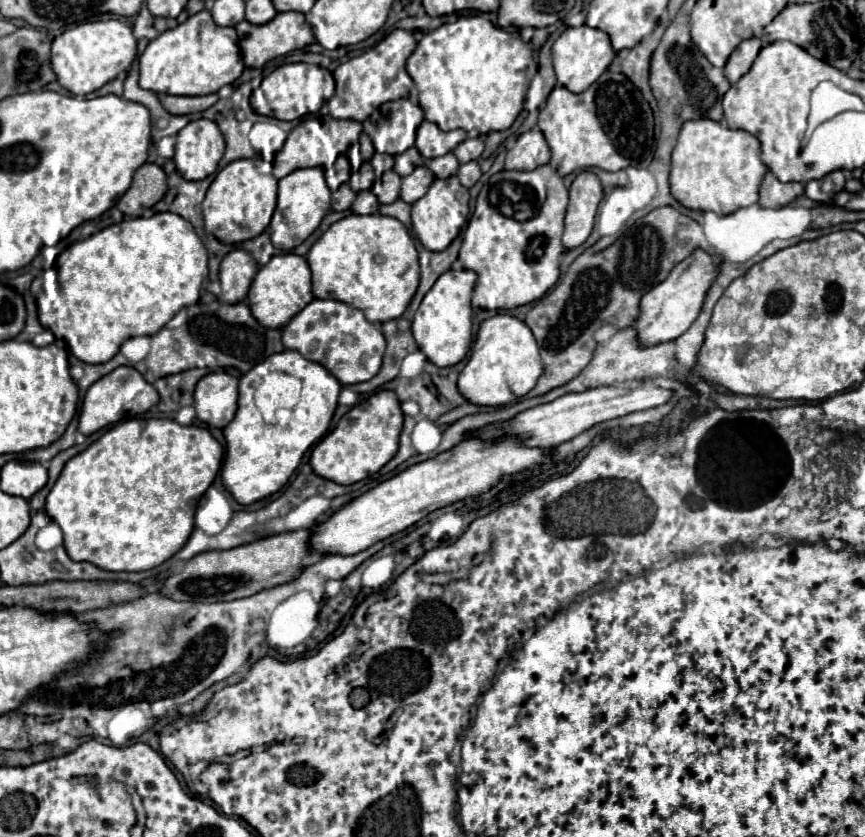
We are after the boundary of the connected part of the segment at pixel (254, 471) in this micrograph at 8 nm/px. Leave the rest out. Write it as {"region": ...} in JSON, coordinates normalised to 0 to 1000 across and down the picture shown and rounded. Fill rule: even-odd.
{"region":[[[345,421],[314,423],[312,428],[308,428],[277,452],[277,476],[273,497],[257,514],[261,526],[257,578],[271,593],[273,600],[291,602],[331,581],[338,564],[345,559],[351,540],[379,516],[382,502],[391,485],[393,466],[395,466],[393,456],[375,437],[349,428]],[[294,468],[296,468],[296,480],[294,480]],[[345,471],[347,478],[340,487],[321,490],[324,473],[326,480],[328,476],[335,476],[335,480],[340,480],[338,476],[345,476]],[[301,490],[305,492],[305,497],[312,497],[312,490],[319,490],[317,492],[319,504],[317,507],[308,504]]]}

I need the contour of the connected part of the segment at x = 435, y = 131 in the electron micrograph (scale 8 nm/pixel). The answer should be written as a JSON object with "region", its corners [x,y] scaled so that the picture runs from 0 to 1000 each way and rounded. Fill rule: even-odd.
{"region":[[[490,143],[481,155],[481,177],[492,191],[523,182],[534,167],[539,167],[536,155],[513,158],[502,146],[495,143]]]}

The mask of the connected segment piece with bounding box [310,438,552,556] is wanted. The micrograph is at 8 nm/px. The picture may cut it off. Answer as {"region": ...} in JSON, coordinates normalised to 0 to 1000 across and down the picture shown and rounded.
{"region":[[[580,523],[576,533],[562,533],[562,538],[557,538],[553,528],[534,528],[534,533],[525,533],[520,540],[511,540],[499,550],[479,554],[451,573],[439,576],[437,581],[405,597],[379,621],[365,626],[358,633],[358,657],[365,662],[393,664],[414,662],[430,650],[469,633],[506,607],[564,588],[578,573],[578,569],[597,566],[629,552],[634,540],[638,538],[603,538],[594,523]]]}

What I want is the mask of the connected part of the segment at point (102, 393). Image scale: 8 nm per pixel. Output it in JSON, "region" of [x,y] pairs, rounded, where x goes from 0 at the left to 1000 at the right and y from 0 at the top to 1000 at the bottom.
{"region":[[[136,437],[134,442],[129,442],[127,447],[118,449],[116,454],[111,454],[99,473],[97,473],[97,480],[95,480],[95,490],[92,490],[92,502],[90,502],[90,514],[97,519],[97,521],[104,521],[127,507],[134,507],[143,499],[150,499],[150,497],[157,497],[157,495],[164,495],[169,492],[171,487],[176,487],[178,483],[183,483],[185,473],[180,468],[180,464],[176,459],[171,459],[166,454],[166,449],[153,440],[153,437]]]}

